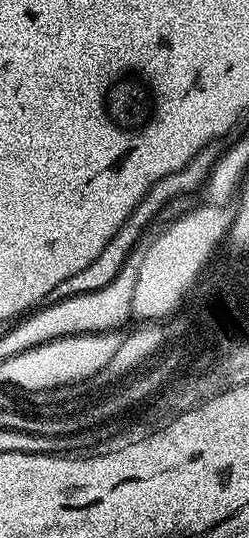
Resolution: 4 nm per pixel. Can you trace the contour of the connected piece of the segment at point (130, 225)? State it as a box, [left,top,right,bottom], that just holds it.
[45,140,223,305]

